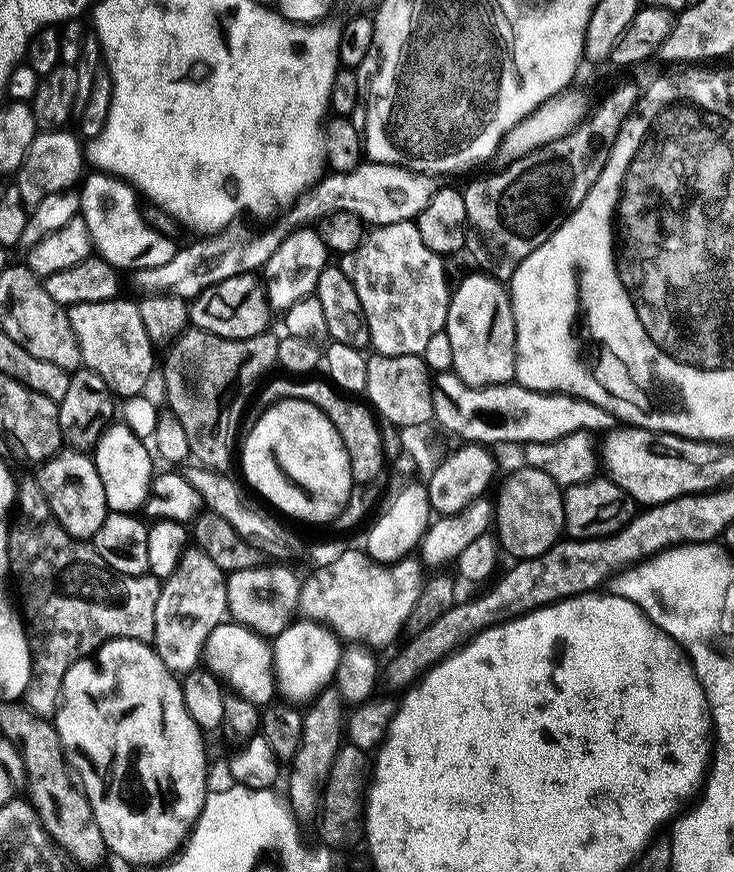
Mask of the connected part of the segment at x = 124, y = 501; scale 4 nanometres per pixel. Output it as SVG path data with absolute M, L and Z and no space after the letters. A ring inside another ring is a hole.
M123 422L113 423L100 435L94 449L94 459L98 478L102 478L102 490L106 490L106 502L111 511L136 514L147 505L154 479L153 453L150 448L148 453L148 448L149 445L138 439Z

